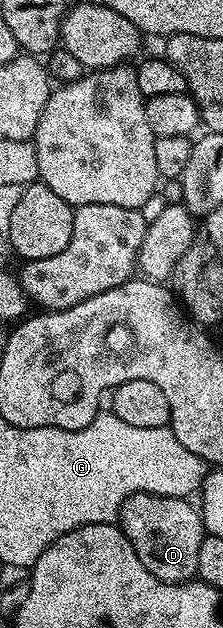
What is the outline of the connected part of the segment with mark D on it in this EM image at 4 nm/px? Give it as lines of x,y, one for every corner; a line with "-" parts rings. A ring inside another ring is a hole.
134,494
123,502
117,522
129,544
133,544
137,560
141,560
157,580
181,583
196,577
197,552
201,549
205,531
198,509
188,499

